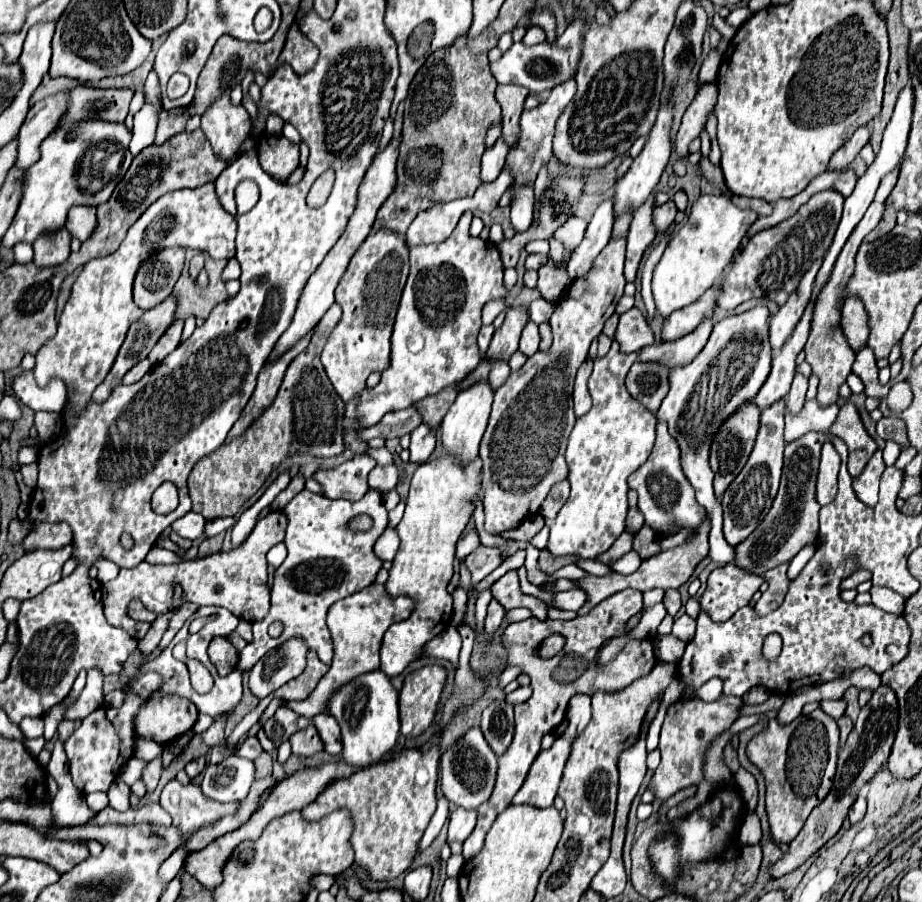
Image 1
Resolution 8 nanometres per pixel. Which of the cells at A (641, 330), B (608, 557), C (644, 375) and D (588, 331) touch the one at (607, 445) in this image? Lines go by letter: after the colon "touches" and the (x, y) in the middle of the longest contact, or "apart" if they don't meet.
A: touches (622, 350)
B: touches (610, 546)
C: touches (631, 394)
D: touches (566, 448)

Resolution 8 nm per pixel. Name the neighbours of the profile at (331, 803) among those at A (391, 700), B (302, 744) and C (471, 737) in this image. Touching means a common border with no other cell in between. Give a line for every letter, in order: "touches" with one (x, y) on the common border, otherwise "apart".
A: touches (372, 765)
B: apart
C: touches (439, 763)

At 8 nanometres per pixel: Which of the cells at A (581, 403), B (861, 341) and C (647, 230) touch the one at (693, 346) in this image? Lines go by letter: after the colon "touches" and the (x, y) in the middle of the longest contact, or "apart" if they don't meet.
A: apart
B: apart
C: apart

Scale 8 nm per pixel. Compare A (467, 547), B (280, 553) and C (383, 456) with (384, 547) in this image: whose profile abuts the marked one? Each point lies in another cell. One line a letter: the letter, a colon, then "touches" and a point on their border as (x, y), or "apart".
A: apart
B: apart
C: apart

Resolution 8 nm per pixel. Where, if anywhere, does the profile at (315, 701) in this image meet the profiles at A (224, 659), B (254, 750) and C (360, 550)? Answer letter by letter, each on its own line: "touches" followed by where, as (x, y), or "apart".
A: apart
B: apart
C: touches (327, 613)

